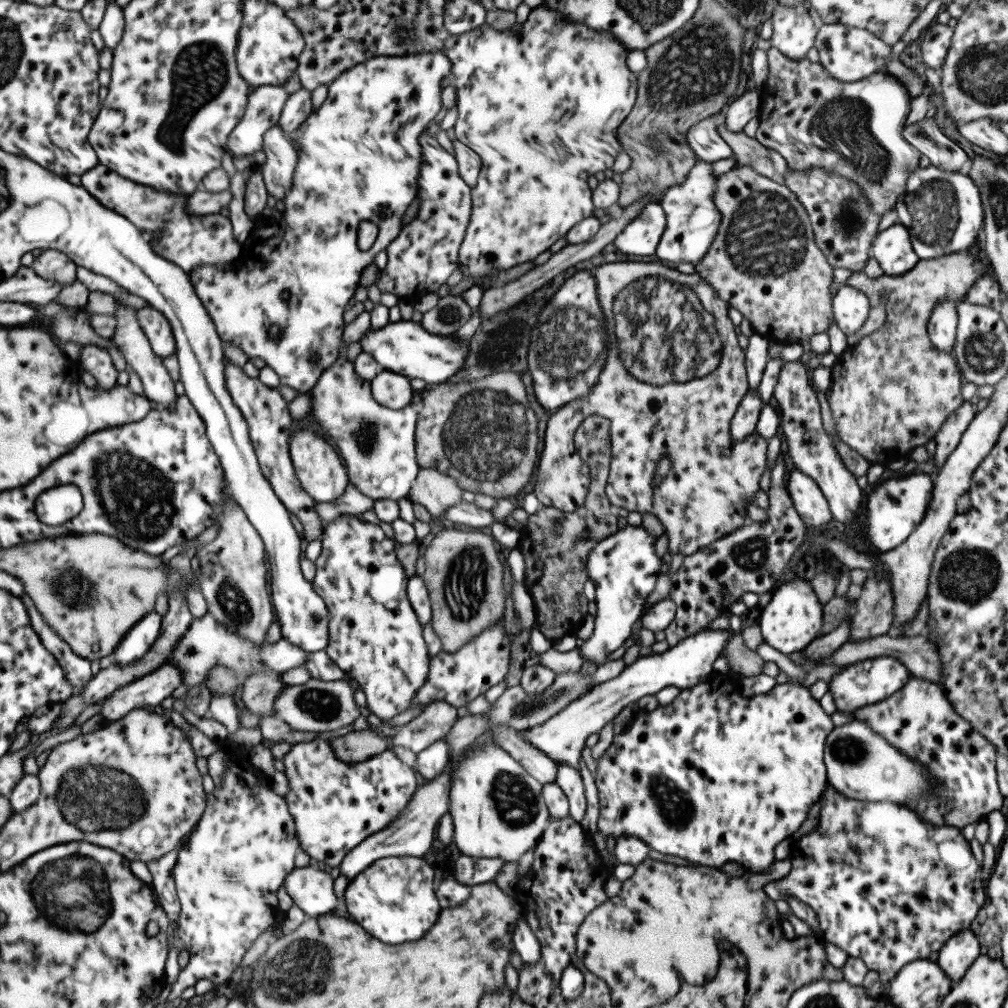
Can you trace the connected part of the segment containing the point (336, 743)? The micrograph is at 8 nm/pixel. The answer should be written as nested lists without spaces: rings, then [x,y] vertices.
[[[372,728],[336,737],[329,740],[334,756],[342,762],[354,763],[373,757],[384,752],[389,746],[389,741],[382,734],[372,731]]]

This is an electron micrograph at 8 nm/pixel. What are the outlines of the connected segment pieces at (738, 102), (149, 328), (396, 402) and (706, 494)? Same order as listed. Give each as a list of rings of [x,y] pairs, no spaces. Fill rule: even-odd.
[[[752,90],[734,97],[725,108],[724,125],[729,132],[740,132],[753,119],[759,116],[762,91]]]
[[[150,306],[140,308],[136,310],[136,319],[158,357],[166,358],[175,354],[175,337],[172,327],[160,311]]]
[[[385,369],[371,380],[371,393],[378,404],[394,410],[408,407],[417,399],[410,378]]]
[[[612,262],[596,267],[594,270],[596,277],[598,302],[602,308],[604,318],[609,320],[609,335],[606,337],[607,361],[604,370],[600,373],[598,382],[594,388],[590,389],[588,398],[580,400],[580,402],[572,402],[568,406],[564,406],[558,414],[551,415],[547,421],[547,429],[544,436],[544,448],[540,456],[538,464],[538,474],[536,474],[536,484],[532,492],[537,496],[538,500],[544,507],[554,507],[558,510],[566,512],[574,512],[578,508],[582,508],[585,503],[585,497],[588,494],[590,486],[589,466],[581,459],[575,448],[574,432],[584,418],[588,418],[594,414],[610,420],[609,433],[611,436],[611,465],[609,466],[609,477],[605,486],[605,493],[613,509],[626,508],[628,511],[638,511],[642,515],[645,512],[654,514],[664,526],[665,534],[668,536],[668,553],[667,562],[673,554],[684,554],[688,556],[694,554],[702,547],[712,545],[715,540],[734,532],[737,528],[741,528],[743,522],[748,517],[748,506],[754,502],[756,492],[765,485],[767,476],[766,468],[766,451],[768,450],[768,441],[761,438],[762,436],[755,429],[744,442],[736,442],[731,435],[732,417],[737,411],[738,405],[742,397],[751,389],[747,379],[747,368],[745,365],[745,350],[738,345],[738,339],[734,324],[728,317],[730,306],[722,301],[715,293],[715,290],[700,278],[698,273],[685,274],[678,271],[673,265],[664,262]],[[667,456],[670,459],[671,467],[666,476],[655,485],[656,469],[659,460]]]

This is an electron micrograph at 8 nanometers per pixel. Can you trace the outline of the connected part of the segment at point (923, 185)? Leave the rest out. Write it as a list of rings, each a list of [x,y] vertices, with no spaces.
[[[932,164],[927,168],[918,168],[910,172],[906,189],[896,199],[895,208],[898,213],[898,222],[909,231],[912,249],[922,260],[938,258],[953,252],[968,252],[976,244],[985,217],[978,187],[965,171],[946,172]]]

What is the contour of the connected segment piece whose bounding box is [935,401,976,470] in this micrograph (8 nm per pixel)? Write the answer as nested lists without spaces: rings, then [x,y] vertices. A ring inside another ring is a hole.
[[[964,401],[960,408],[957,408],[938,429],[935,434],[937,470],[941,469],[950,453],[956,450],[956,446],[960,443],[962,435],[967,431],[968,425],[975,417],[975,413],[971,401]]]

